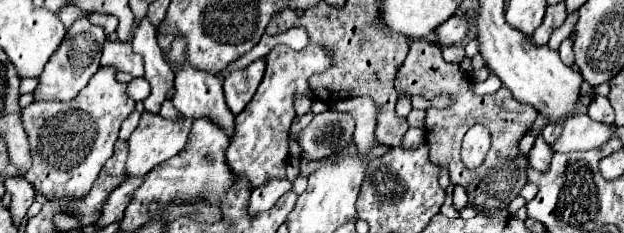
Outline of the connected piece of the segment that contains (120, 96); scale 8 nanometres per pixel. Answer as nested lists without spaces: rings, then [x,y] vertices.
[[[100,68],[88,82],[80,94],[70,102],[34,102],[24,108],[22,122],[30,136],[30,152],[34,156],[34,164],[30,172],[26,172],[26,180],[44,196],[44,198],[84,198],[94,180],[98,178],[104,162],[112,156],[114,142],[118,140],[118,132],[122,122],[134,112],[134,100],[126,96],[126,84],[116,82],[114,68]]]

